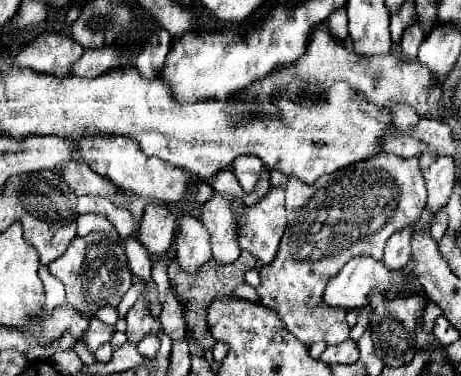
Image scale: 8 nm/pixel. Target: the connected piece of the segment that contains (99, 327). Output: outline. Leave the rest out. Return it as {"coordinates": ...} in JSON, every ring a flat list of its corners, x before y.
{"coordinates":[[92,319,92,321,90,321,90,329,86,331,86,335,84,335,82,339,86,341,86,345,88,345,90,351,96,351,102,343,108,343,108,341,112,339,114,331,116,331,116,329,114,329,112,325,102,323,100,319]]}

